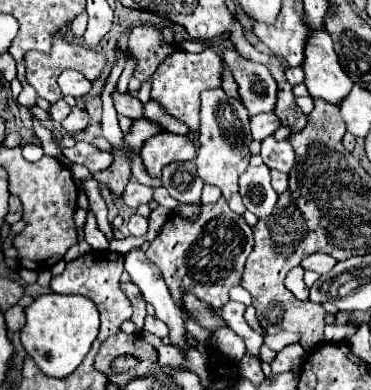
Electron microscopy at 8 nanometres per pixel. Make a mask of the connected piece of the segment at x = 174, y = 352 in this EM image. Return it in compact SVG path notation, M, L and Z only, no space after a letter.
M143 332L143 340L149 342L151 346L155 346L155 350L159 352L159 362L163 366L177 366L177 364L183 364L183 350L179 350L177 346L171 346L171 344L163 344L161 338L149 334L149 332Z

